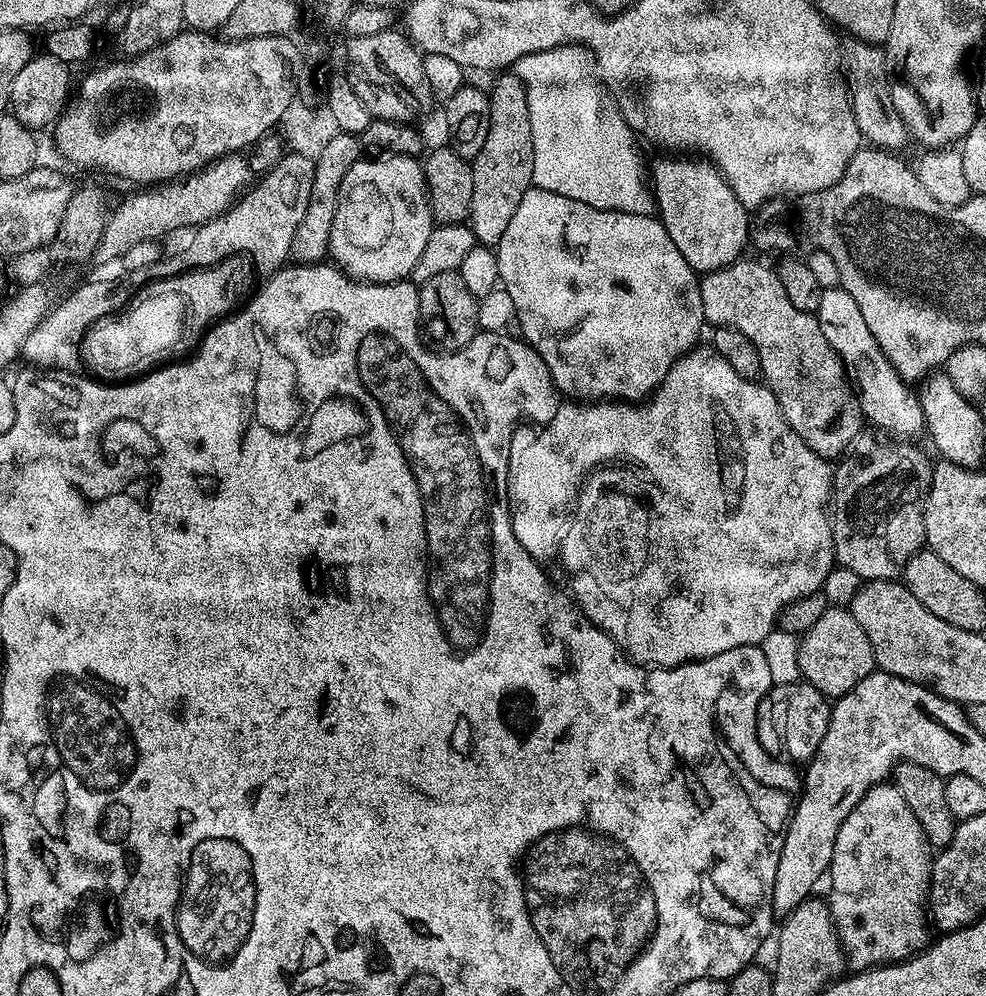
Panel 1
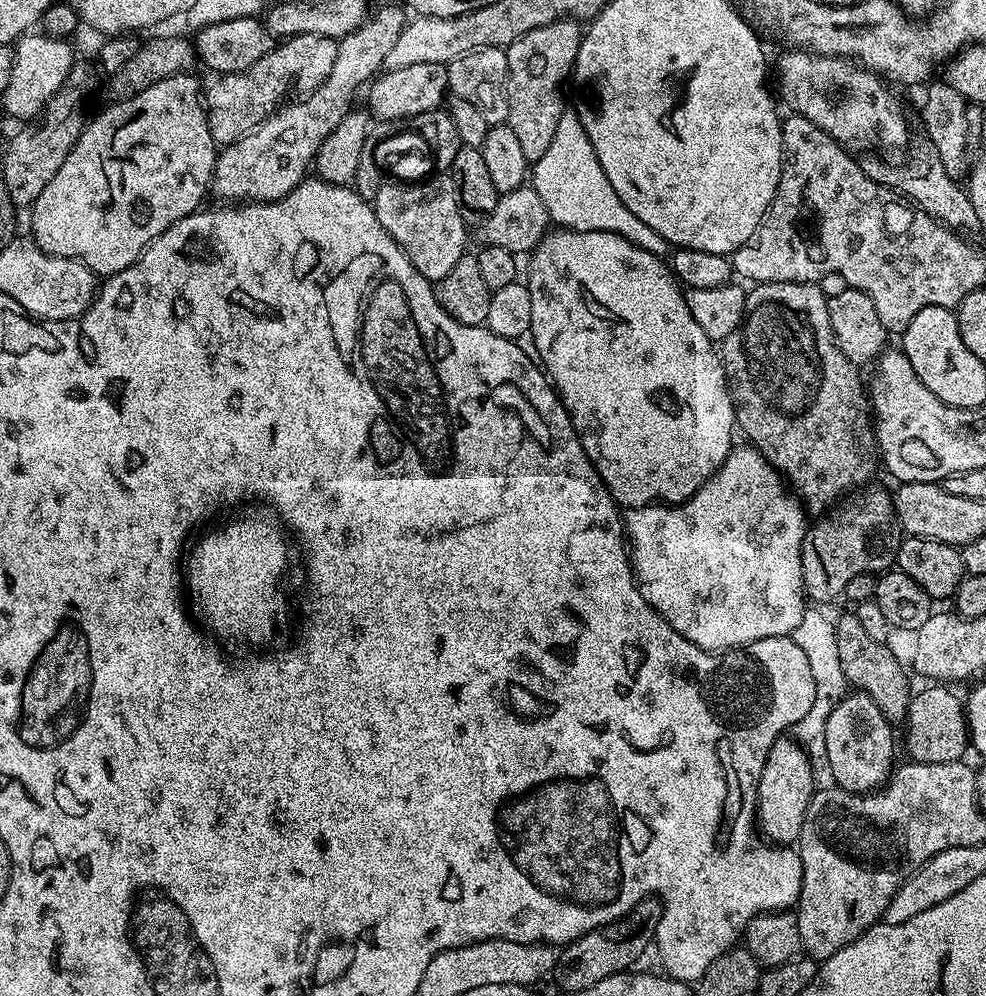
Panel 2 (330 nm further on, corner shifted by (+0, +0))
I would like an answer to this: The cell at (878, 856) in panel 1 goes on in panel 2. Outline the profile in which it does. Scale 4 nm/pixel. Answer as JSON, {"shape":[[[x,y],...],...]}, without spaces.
{"shape":[[[852,690],[841,698],[826,719],[823,759],[832,771],[831,783],[848,792],[874,792],[884,787],[897,763],[898,744],[892,741],[892,728],[893,725],[882,714],[882,710],[878,710],[874,698],[865,692]]]}

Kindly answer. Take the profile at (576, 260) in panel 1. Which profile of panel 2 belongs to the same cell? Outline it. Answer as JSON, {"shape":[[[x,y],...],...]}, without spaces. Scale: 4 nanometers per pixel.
{"shape":[[[557,227],[555,230],[549,231],[548,235],[542,237],[539,246],[532,249],[530,259],[532,261],[528,264],[528,277],[526,277],[526,283],[530,290],[530,341],[532,340],[533,346],[536,347],[537,353],[535,352],[535,355],[542,365],[543,371],[546,373],[552,387],[555,388],[557,396],[560,397],[561,402],[564,404],[568,417],[572,419],[574,430],[580,438],[580,445],[586,450],[588,457],[592,459],[592,465],[598,470],[602,482],[608,487],[608,492],[616,499],[617,505],[623,506],[628,510],[644,508],[647,504],[655,504],[657,502],[662,504],[686,503],[719,470],[722,462],[726,462],[729,452],[732,451],[734,447],[732,432],[734,433],[736,428],[736,410],[732,407],[732,395],[728,393],[728,380],[724,376],[724,365],[717,349],[714,347],[714,342],[710,338],[706,338],[706,334],[702,334],[702,329],[699,328],[698,322],[694,322],[694,317],[690,315],[690,306],[686,306],[685,289],[680,281],[673,276],[671,267],[661,257],[634,246],[634,242],[630,242],[613,232],[575,232],[572,228]]]}

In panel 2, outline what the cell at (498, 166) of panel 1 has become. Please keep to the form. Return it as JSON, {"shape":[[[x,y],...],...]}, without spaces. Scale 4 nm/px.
{"shape":[[[565,18],[550,22],[546,26],[538,26],[526,34],[522,34],[522,38],[509,44],[506,49],[508,53],[508,119],[506,123],[510,130],[514,130],[518,143],[522,146],[522,154],[526,154],[526,158],[530,162],[534,162],[538,158],[542,158],[542,154],[546,154],[546,150],[554,138],[554,130],[558,130],[558,118],[562,118],[562,114],[566,110],[564,92],[560,87],[567,80],[569,83],[570,77],[573,75],[581,35],[581,25],[571,18]]]}

